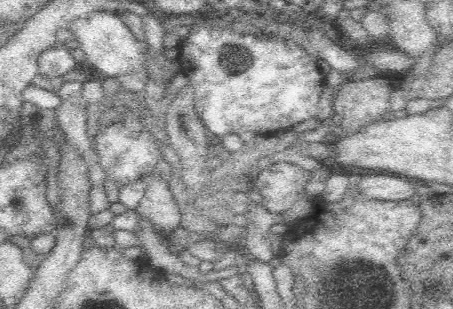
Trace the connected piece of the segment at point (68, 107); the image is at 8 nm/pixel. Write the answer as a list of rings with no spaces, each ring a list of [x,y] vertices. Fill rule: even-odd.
[[[71,99],[62,100],[56,109],[59,128],[65,132],[65,140],[73,144],[84,156],[91,150],[93,142],[87,135],[88,111],[85,104],[77,104]]]

